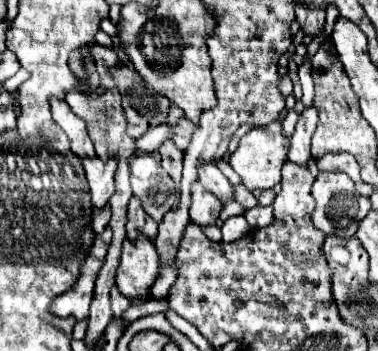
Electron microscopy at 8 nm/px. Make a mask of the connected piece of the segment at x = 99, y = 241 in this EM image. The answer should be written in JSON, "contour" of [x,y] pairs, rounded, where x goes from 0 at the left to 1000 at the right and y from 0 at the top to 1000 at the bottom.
{"contour":[[[280,644],[280,655],[270,667],[259,667],[249,678],[238,724],[233,724],[228,746],[212,764],[206,803],[185,826],[175,826],[153,849],[143,849],[143,860],[132,866],[138,895],[164,900],[164,906],[196,900],[201,912],[217,912],[217,906],[233,900],[233,872],[243,860],[249,798],[254,798],[254,781],[259,781],[265,758],[275,752],[291,678],[296,678],[296,655],[286,655],[286,644]]]}

